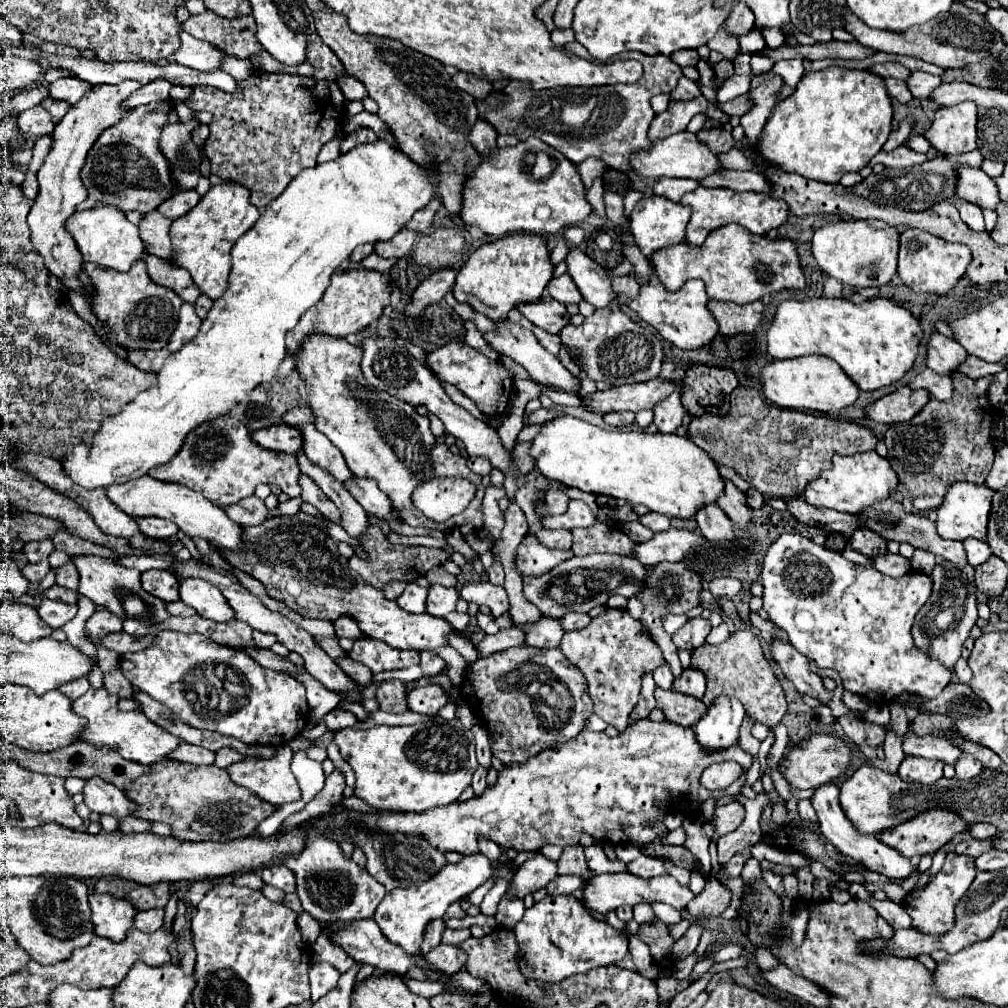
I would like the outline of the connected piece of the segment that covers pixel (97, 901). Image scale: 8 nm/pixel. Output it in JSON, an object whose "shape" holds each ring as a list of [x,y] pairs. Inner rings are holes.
{"shape":[[[93,892],[89,896],[89,904],[93,910],[91,920],[97,936],[121,942],[125,940],[127,932],[135,928],[135,916],[139,914],[139,910],[135,906],[129,906],[129,902],[113,898],[109,894]]]}

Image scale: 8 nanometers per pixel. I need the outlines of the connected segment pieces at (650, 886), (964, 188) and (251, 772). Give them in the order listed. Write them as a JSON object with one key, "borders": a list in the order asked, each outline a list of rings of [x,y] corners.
{"borders":[[[[623,872],[623,874],[595,874],[583,886],[583,906],[587,910],[599,912],[599,914],[605,914],[609,910],[617,910],[623,904],[635,906],[639,902],[649,902],[649,904],[653,904],[653,902],[665,902],[665,904],[671,904],[673,908],[681,910],[681,908],[685,908],[691,902],[693,896],[695,894],[687,886],[681,886],[669,874],[655,876],[655,878],[649,878],[649,880],[637,878],[635,874],[627,874],[627,872]]],[[[959,166],[957,196],[989,210],[997,210],[1001,204],[995,180],[989,178],[981,168],[971,166]]],[[[289,746],[277,748],[277,754],[273,758],[261,760],[261,758],[247,758],[243,762],[237,762],[227,768],[231,780],[239,786],[249,788],[253,794],[263,798],[265,802],[271,802],[275,806],[285,802],[295,802],[301,798],[301,788],[289,770],[291,752]]]]}

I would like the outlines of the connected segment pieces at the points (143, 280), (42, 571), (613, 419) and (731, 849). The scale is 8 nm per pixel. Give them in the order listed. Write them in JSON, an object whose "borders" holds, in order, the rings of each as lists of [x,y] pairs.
{"borders":[[[[143,258],[137,260],[129,272],[109,270],[97,264],[85,264],[83,268],[93,284],[93,312],[99,320],[105,320],[111,326],[123,348],[161,350],[167,346],[177,326],[177,314],[183,302],[173,294],[173,290],[151,282]]],[[[41,560],[41,562],[37,562],[37,564],[27,564],[21,572],[23,572],[23,576],[29,580],[29,582],[33,582],[33,584],[37,584],[37,582],[41,582],[43,578],[45,578],[45,574],[49,572],[49,562],[47,560]]],[[[607,412],[603,414],[603,420],[611,426],[629,426],[635,422],[635,414],[633,412]]],[[[761,792],[755,800],[749,800],[749,798],[739,798],[739,802],[745,806],[747,810],[747,816],[743,820],[743,824],[733,830],[731,834],[727,836],[721,836],[719,842],[717,842],[717,852],[719,852],[719,864],[725,864],[729,862],[729,858],[753,844],[757,844],[763,834],[761,834],[761,826],[759,826],[759,818],[761,818],[761,812],[763,812],[763,806],[771,804],[771,798],[767,792]]]]}

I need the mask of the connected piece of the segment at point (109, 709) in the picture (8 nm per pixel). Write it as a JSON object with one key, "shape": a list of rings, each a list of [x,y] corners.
{"shape":[[[91,688],[87,694],[83,694],[81,698],[77,698],[73,702],[73,710],[79,716],[87,718],[87,728],[81,732],[81,738],[95,744],[95,746],[117,746],[117,752],[127,758],[127,760],[135,760],[141,764],[151,764],[157,760],[167,758],[167,754],[171,754],[183,740],[179,736],[173,736],[171,732],[163,730],[161,726],[157,726],[155,722],[151,722],[149,718],[145,718],[145,714],[133,710],[133,712],[121,712],[115,710],[115,696],[109,694],[105,688]]]}

